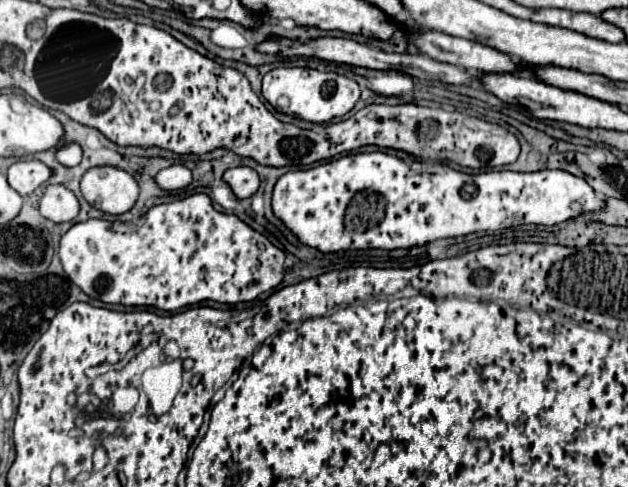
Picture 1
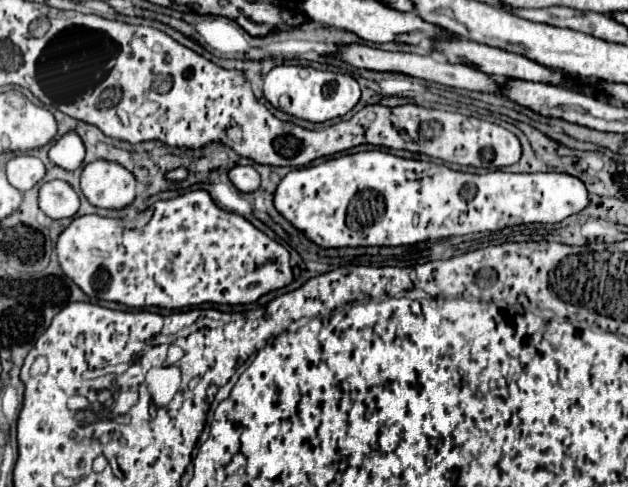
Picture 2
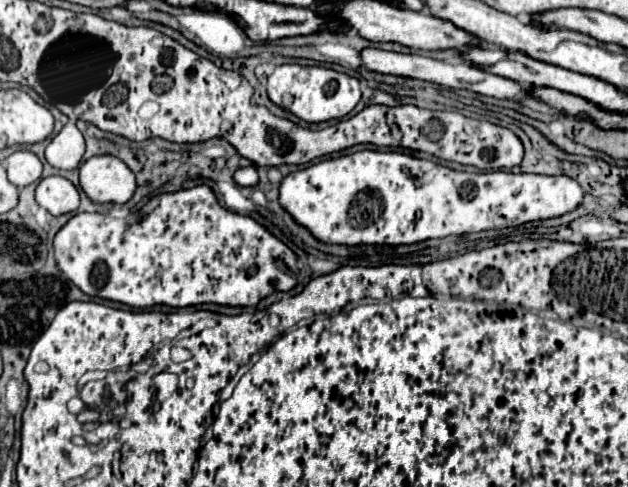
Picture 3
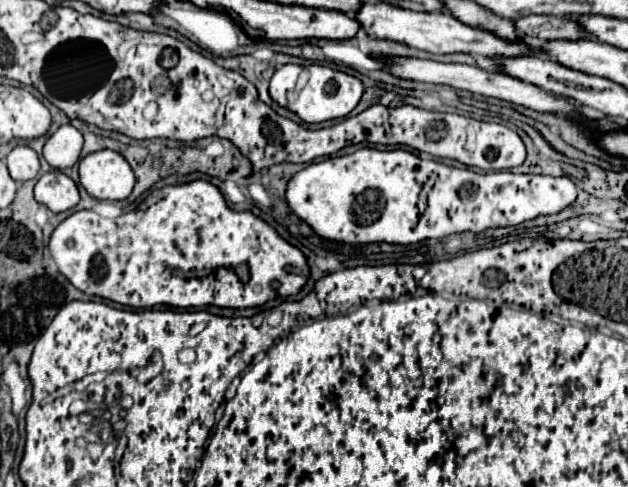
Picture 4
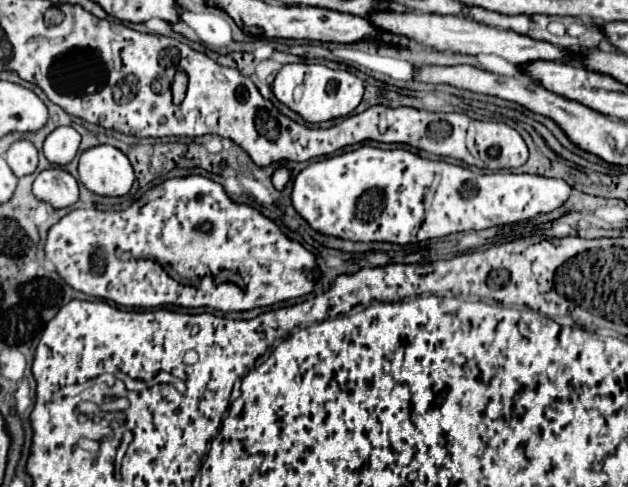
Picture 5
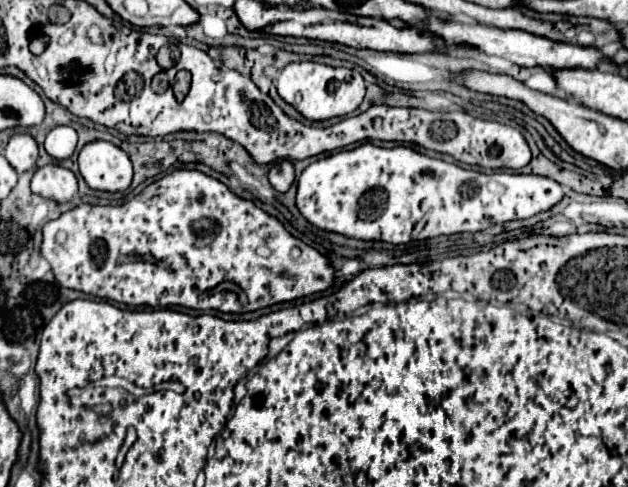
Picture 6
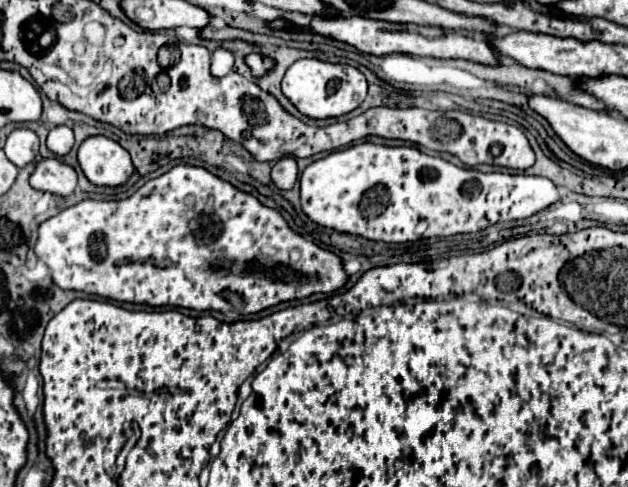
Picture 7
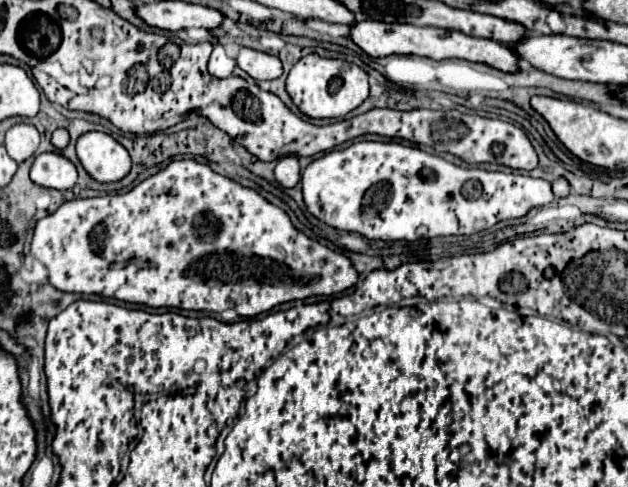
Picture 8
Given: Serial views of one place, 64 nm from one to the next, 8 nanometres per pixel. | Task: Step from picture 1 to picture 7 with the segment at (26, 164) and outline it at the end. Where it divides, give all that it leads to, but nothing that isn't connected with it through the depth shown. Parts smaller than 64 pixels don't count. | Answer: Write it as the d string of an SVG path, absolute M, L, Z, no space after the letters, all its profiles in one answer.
M16 128L10 132L4 152L10 162L14 162L18 168L26 166L28 162L34 160L38 154L38 136L30 128Z

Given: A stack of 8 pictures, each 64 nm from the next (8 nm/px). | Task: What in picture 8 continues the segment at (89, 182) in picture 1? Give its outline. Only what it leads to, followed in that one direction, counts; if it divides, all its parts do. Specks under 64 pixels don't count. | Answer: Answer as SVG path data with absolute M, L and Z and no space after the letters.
M86 132L76 142L86 172L98 182L116 182L130 172L128 150L106 132Z

